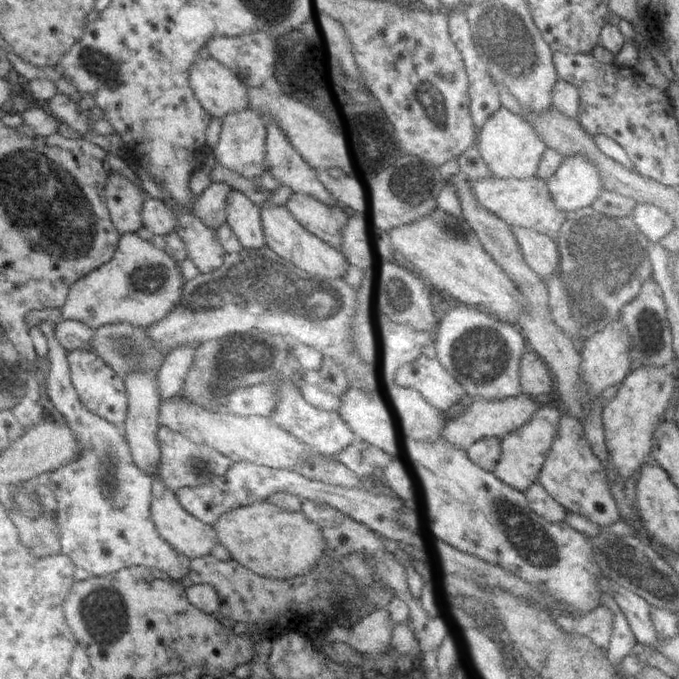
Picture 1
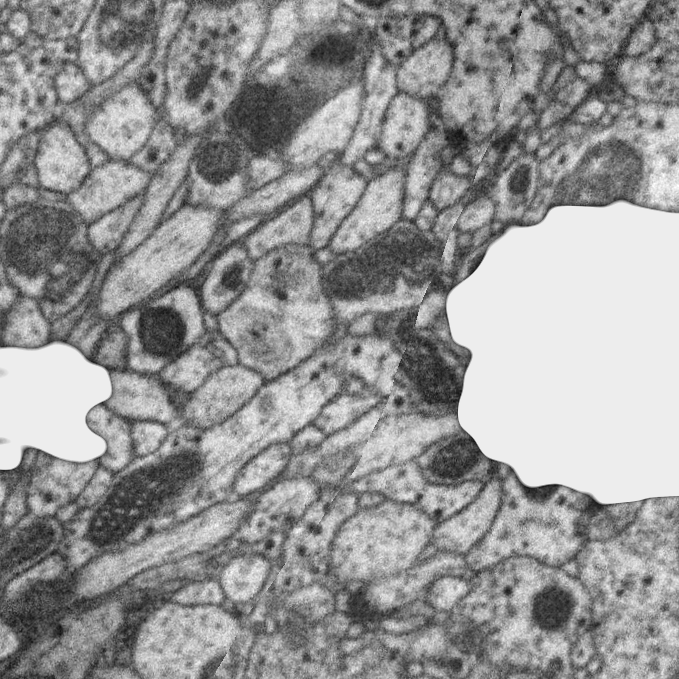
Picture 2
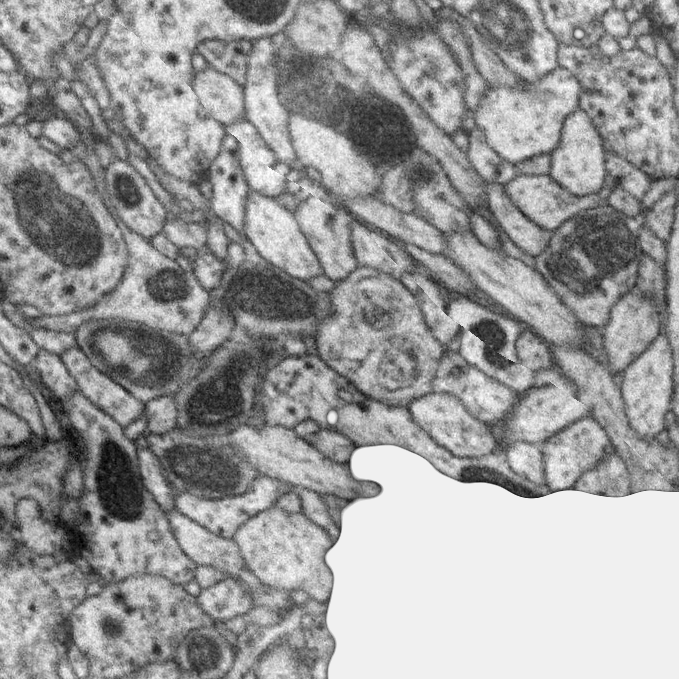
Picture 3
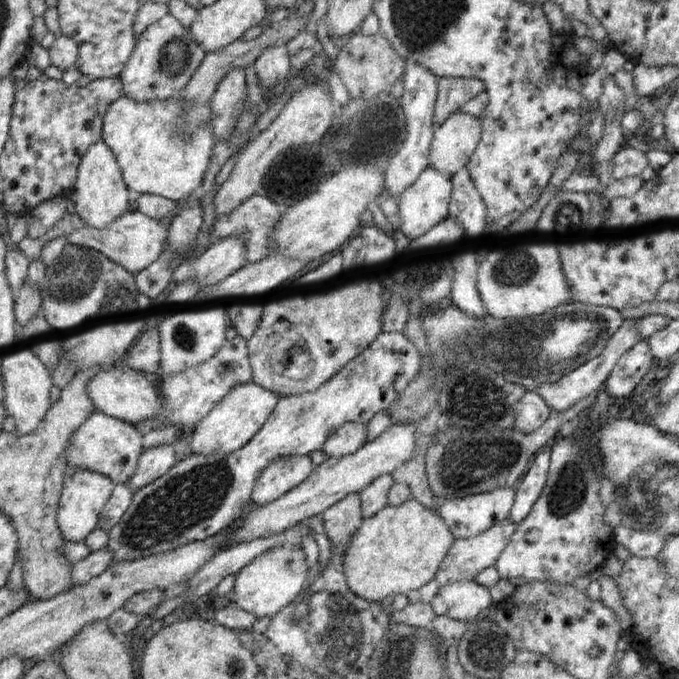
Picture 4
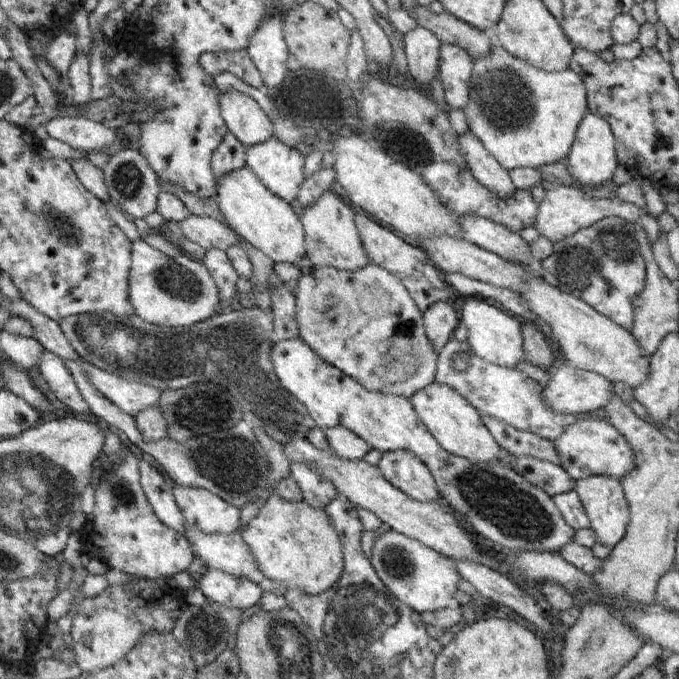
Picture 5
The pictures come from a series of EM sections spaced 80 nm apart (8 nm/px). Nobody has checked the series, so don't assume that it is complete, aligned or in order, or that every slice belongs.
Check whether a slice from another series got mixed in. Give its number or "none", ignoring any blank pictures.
none

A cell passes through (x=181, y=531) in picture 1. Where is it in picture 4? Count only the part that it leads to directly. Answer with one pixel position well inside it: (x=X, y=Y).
(x=466, y=557)

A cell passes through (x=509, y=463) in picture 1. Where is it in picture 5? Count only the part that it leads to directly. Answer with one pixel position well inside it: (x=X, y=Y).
(x=589, y=449)

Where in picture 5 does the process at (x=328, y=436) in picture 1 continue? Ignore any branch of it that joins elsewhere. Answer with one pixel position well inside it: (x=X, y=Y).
(x=348, y=445)

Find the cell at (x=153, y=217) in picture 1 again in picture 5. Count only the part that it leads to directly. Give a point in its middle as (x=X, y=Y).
(x=210, y=234)

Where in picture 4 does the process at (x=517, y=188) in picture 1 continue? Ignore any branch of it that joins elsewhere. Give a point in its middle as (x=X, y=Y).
(x=133, y=242)

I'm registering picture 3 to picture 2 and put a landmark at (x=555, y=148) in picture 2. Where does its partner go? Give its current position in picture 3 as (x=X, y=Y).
(x=88, y=165)

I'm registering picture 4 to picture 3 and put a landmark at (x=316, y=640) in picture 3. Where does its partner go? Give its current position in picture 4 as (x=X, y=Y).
(x=377, y=641)

